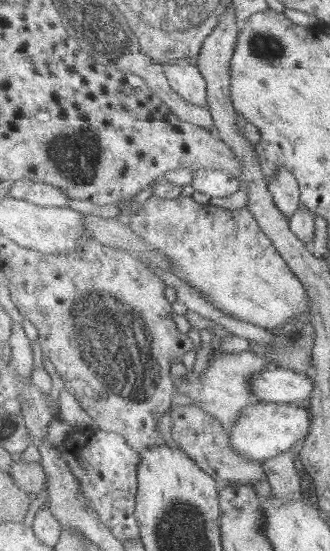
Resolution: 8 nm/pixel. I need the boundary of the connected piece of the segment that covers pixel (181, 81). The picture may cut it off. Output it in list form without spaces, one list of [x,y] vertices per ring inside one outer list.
[[[185,60],[165,65],[166,78],[173,90],[185,100],[201,107],[209,107],[208,84],[198,66],[193,66]]]

